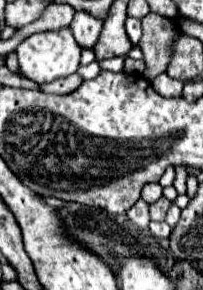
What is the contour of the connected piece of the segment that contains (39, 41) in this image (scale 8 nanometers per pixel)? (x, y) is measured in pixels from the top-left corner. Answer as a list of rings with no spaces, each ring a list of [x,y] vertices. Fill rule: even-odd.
[[[62,27],[58,31],[34,33],[18,45],[16,53],[18,53],[18,63],[20,63],[22,73],[36,83],[50,83],[54,79],[68,77],[80,65],[80,45],[76,43],[76,39],[72,39],[70,27]]]

